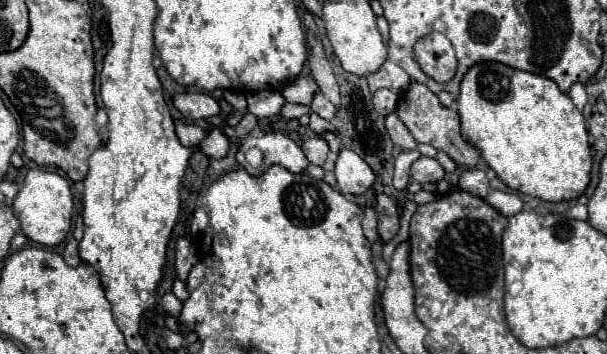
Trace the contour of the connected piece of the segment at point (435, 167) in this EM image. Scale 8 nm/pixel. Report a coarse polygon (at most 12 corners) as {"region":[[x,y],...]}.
{"region":[[421,156],[411,166],[415,182],[439,182],[445,172],[435,158]]}

